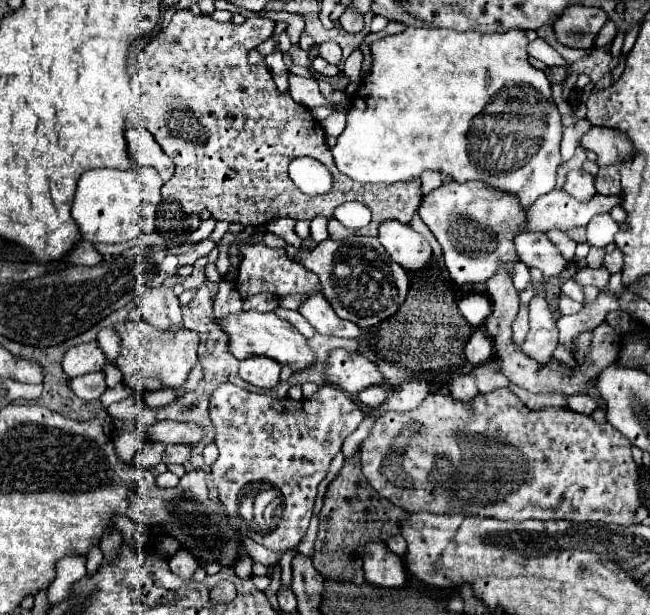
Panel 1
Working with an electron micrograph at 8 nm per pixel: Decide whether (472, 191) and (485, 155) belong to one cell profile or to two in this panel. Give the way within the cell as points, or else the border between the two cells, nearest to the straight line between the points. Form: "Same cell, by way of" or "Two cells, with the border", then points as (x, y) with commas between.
Two cells, with the border (444, 180), (452, 179), (461, 183), (469, 181), (490, 183), (496, 188), (501, 188), (510, 194), (515, 194), (520, 198), (520, 202), (525, 208)

